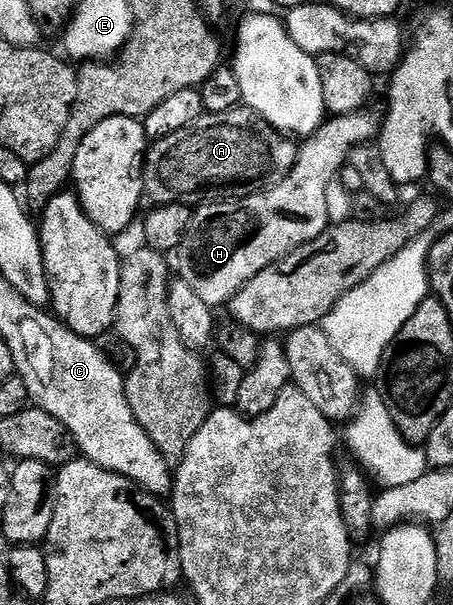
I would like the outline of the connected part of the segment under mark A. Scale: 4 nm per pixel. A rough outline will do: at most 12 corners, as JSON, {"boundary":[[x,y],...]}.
{"boundary":[[248,107],[148,146],[144,200],[200,207],[278,185],[292,136]]}

